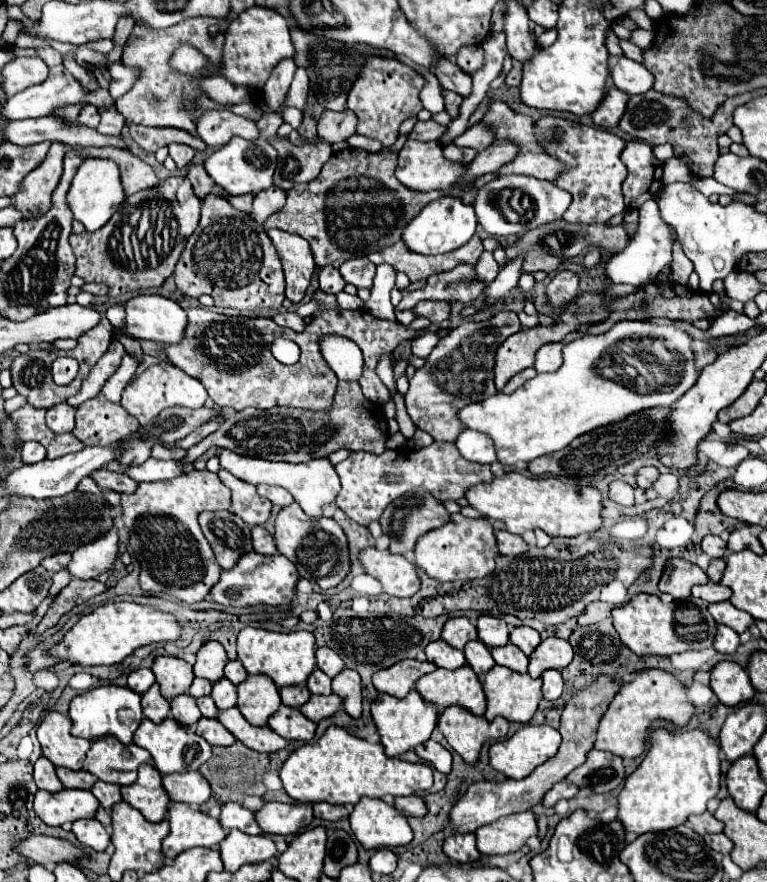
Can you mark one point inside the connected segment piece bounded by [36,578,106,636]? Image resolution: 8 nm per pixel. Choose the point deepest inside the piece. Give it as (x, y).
(78, 591)

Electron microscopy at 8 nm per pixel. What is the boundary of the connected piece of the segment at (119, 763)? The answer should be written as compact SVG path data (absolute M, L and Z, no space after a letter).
M112 736L92 742L86 756L86 772L94 774L102 782L112 782L118 786L132 784L136 780L136 770L140 764L148 762L150 754L136 744L120 744Z

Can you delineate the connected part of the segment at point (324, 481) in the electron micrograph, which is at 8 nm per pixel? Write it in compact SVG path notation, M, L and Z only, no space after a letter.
M222 450L218 458L220 458L220 466L224 470L228 470L230 474L234 474L236 478L240 478L248 484L254 484L254 486L274 484L274 486L286 488L310 518L320 518L322 508L326 504L330 504L340 492L338 474L334 472L334 466L330 464L328 458L310 460L306 464L282 464L282 462L266 462L262 458L242 456L232 452L232 450Z

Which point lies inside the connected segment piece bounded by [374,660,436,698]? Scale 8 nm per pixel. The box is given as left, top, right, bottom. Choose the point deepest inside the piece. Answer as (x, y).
(398, 679)

